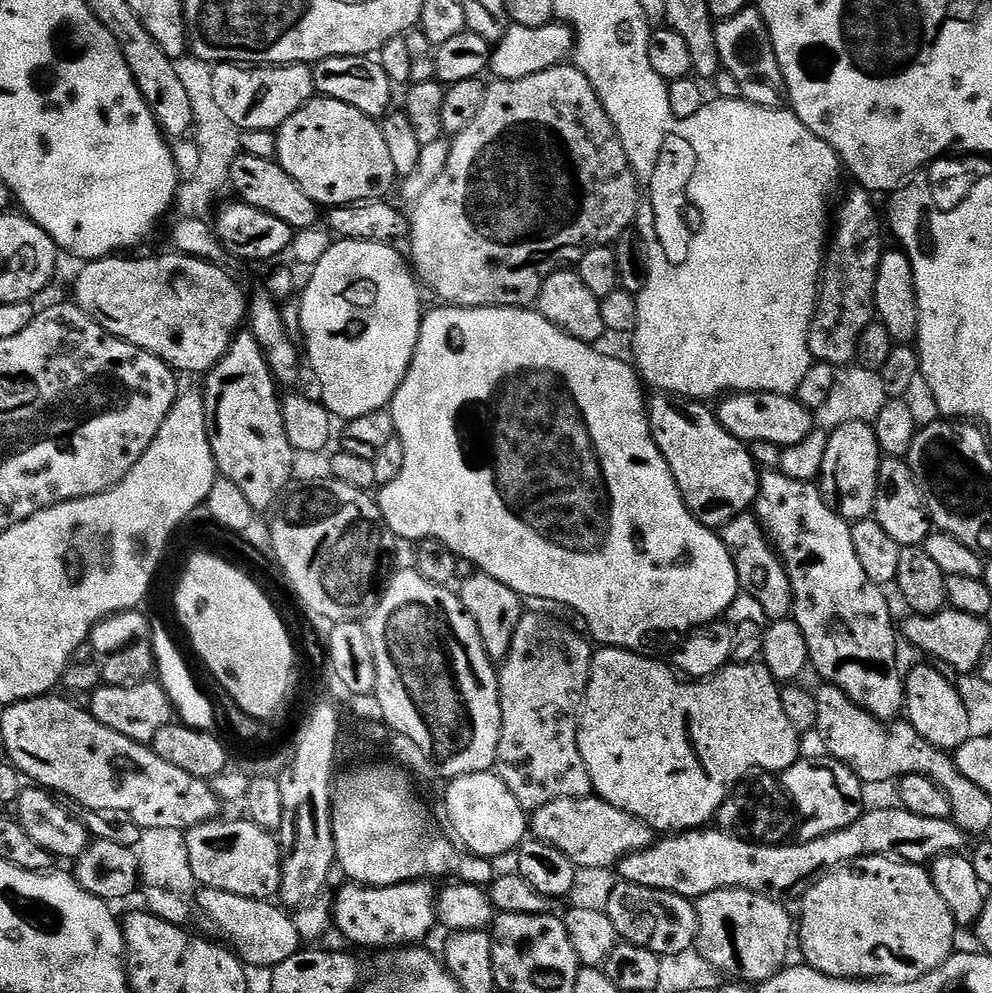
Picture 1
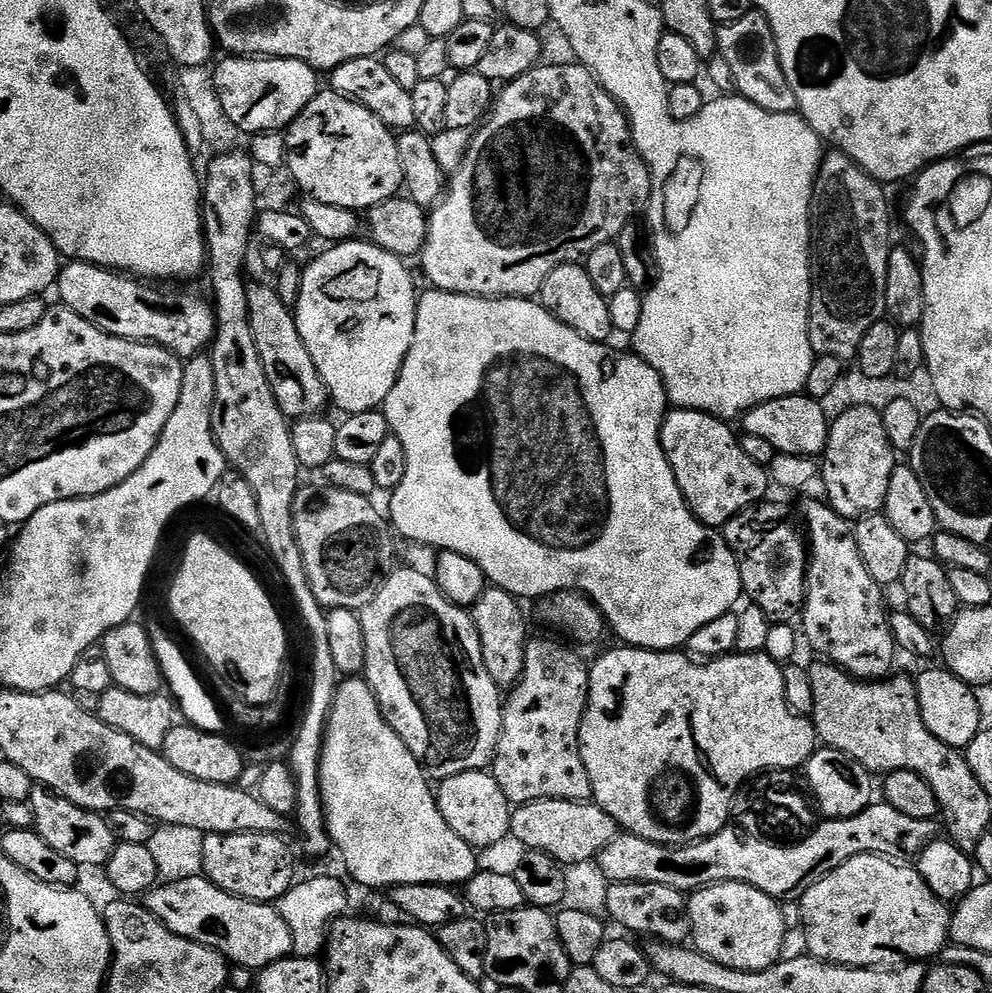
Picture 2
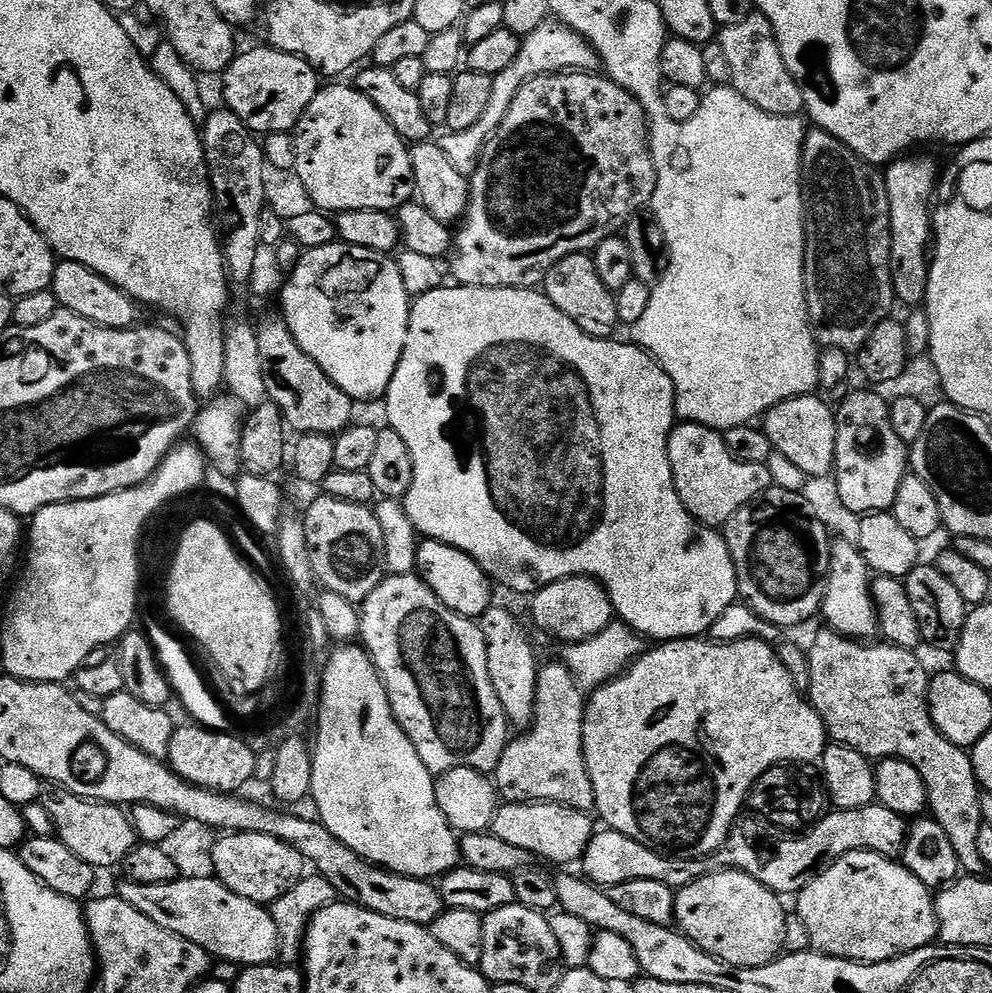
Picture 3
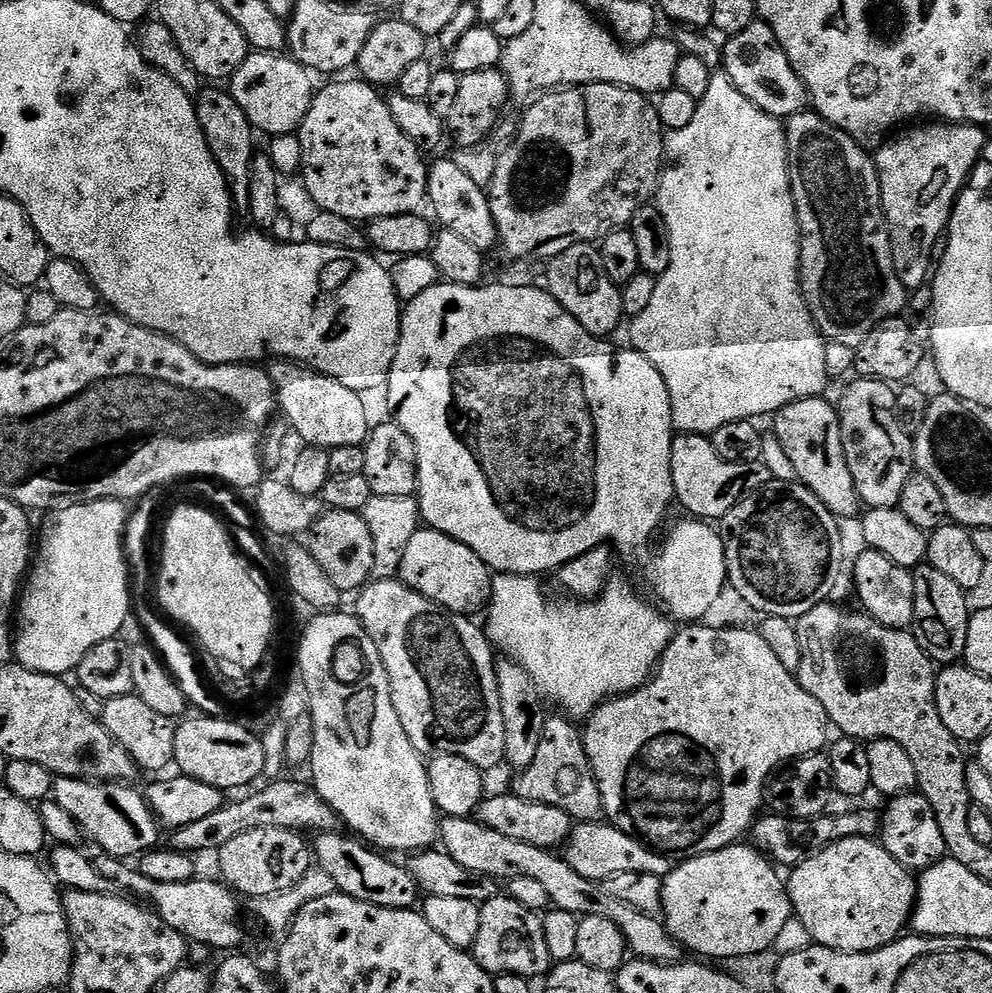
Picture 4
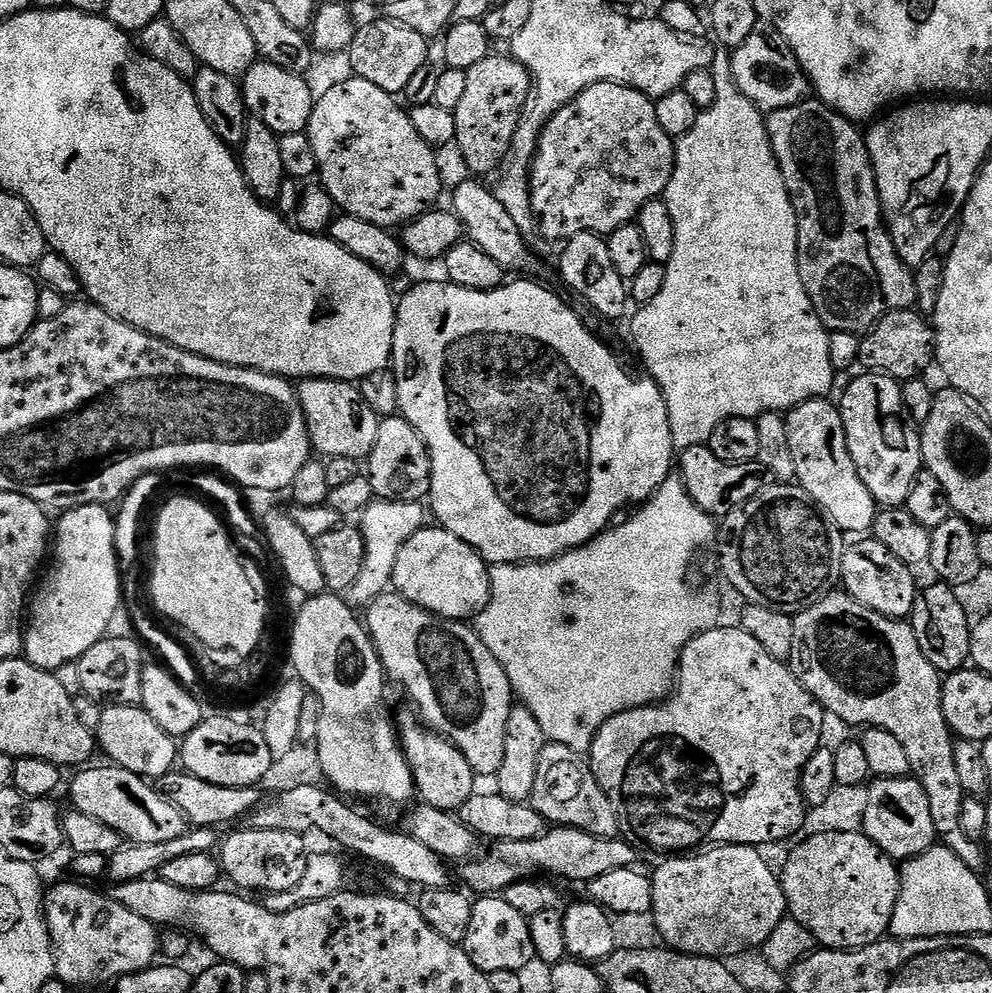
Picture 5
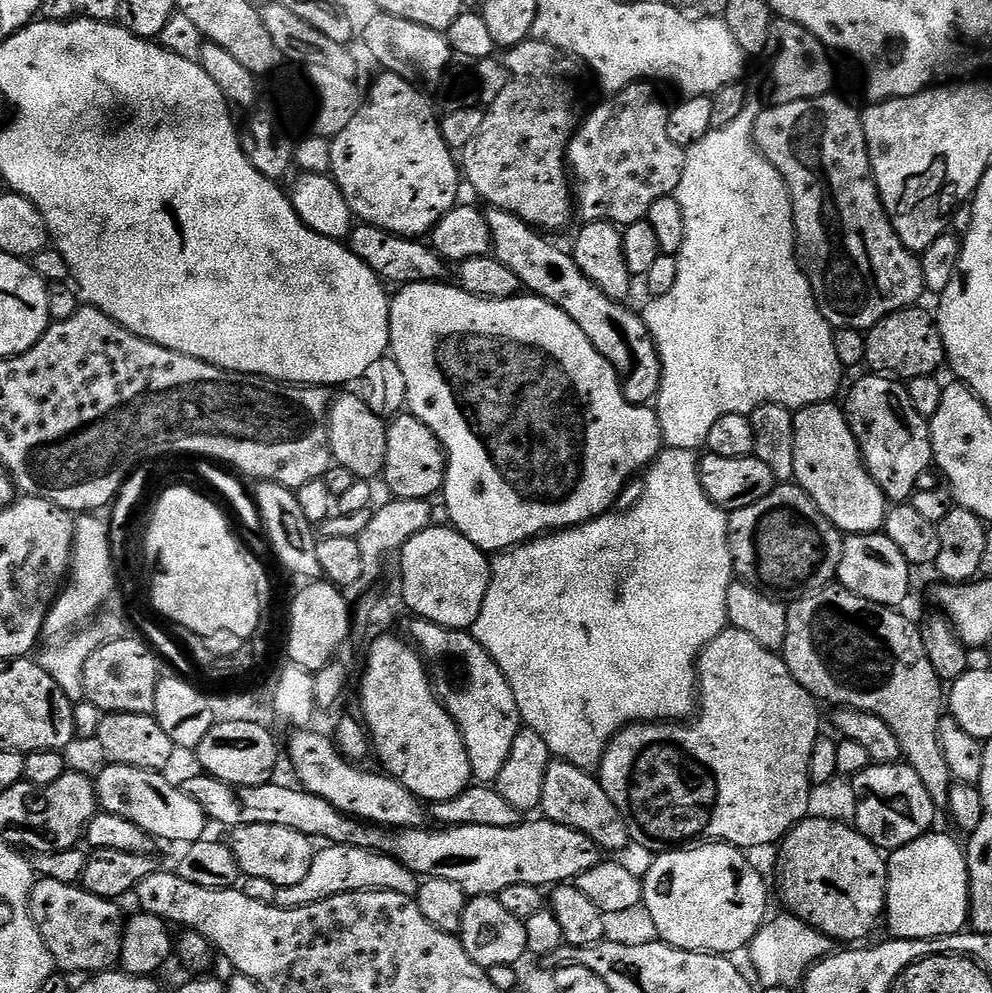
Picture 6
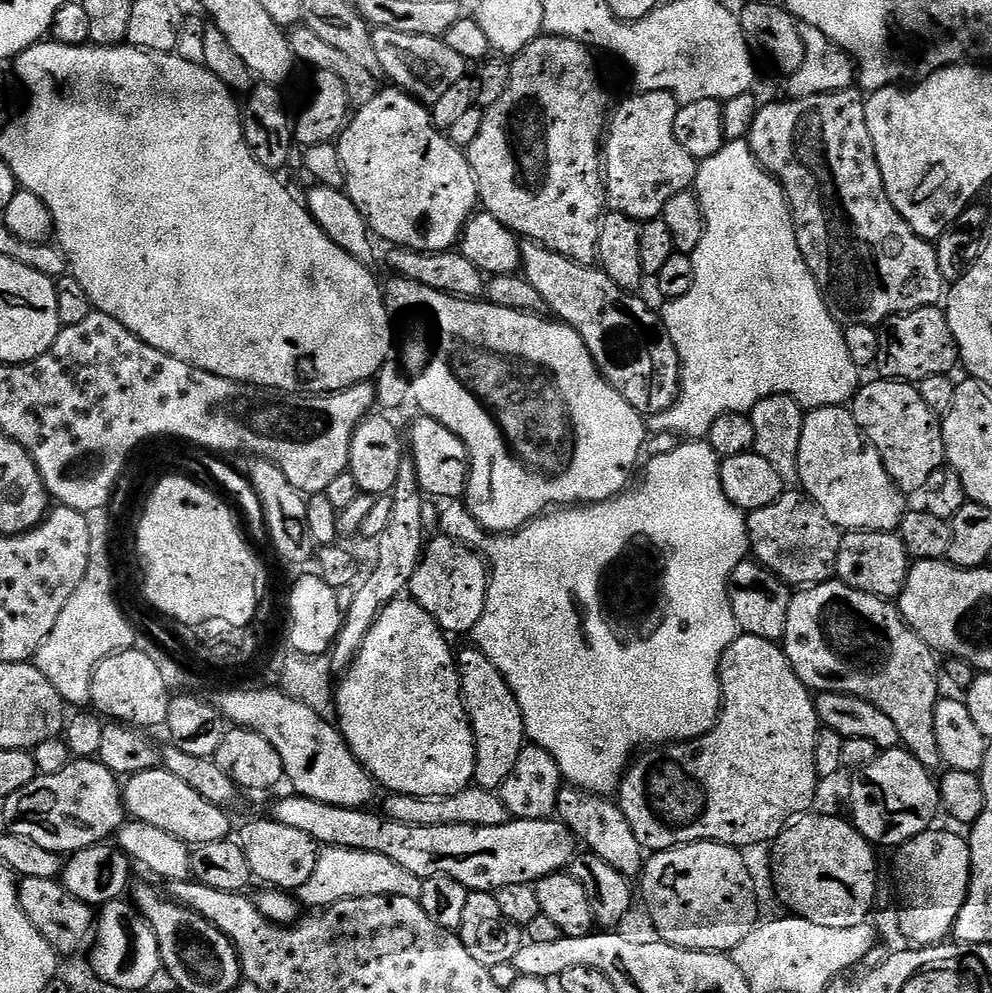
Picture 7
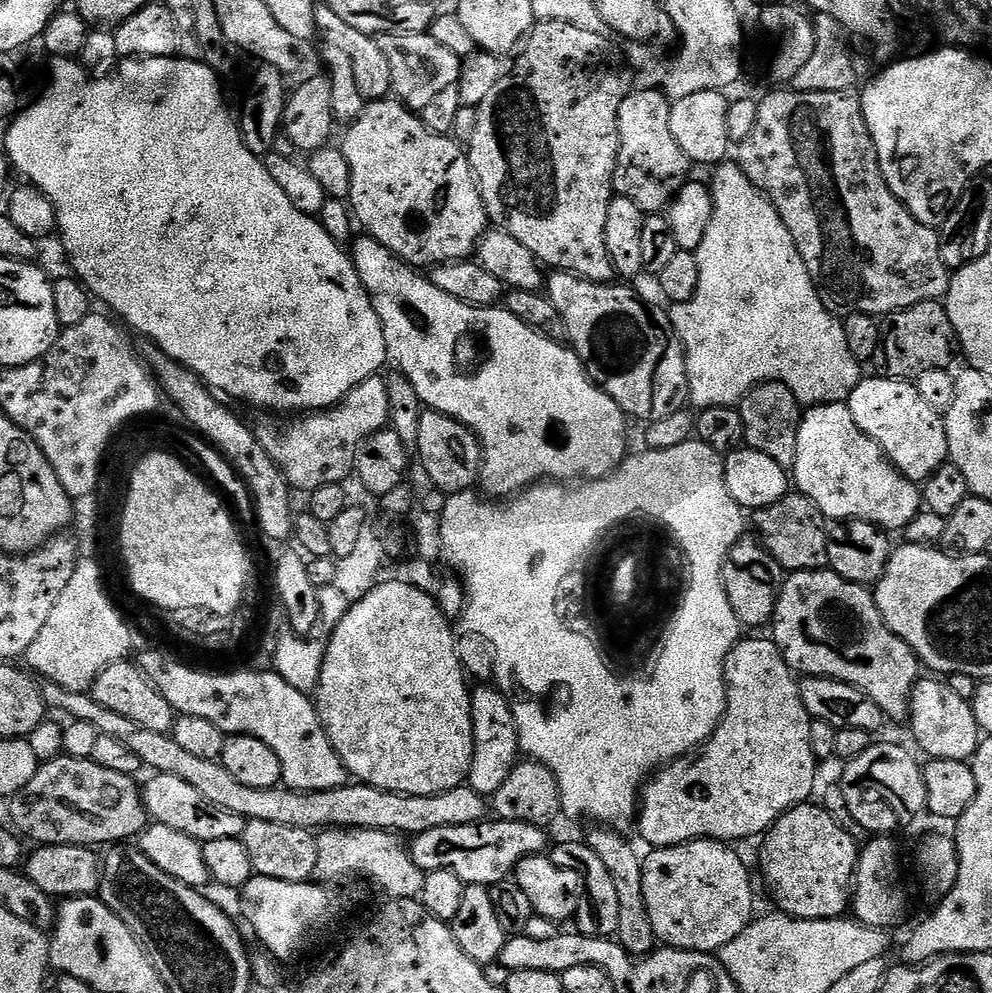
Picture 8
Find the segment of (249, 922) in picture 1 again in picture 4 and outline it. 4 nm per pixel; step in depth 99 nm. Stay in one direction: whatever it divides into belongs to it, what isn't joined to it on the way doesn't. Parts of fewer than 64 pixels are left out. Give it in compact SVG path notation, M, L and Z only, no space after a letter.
M100 854L97 857L94 860L96 872L102 874L102 878L106 878L106 882L110 882L113 889L137 901L147 902L156 915L162 918L162 922L182 934L185 940L193 945L205 944L208 948L239 949L236 947L244 940L244 928L240 925L242 904L239 904L241 901L231 888L220 882L202 881L197 878L186 882L150 882L150 878L143 876L133 865L131 868L128 865L131 863L125 862L119 856Z

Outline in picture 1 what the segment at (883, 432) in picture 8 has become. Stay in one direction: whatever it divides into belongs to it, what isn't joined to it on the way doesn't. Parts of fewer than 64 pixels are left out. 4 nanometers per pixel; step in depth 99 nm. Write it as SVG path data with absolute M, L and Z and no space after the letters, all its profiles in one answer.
M866 421L846 422L828 432L826 459L818 477L818 487L825 502L849 522L869 519L876 511L878 470L882 453L875 427Z

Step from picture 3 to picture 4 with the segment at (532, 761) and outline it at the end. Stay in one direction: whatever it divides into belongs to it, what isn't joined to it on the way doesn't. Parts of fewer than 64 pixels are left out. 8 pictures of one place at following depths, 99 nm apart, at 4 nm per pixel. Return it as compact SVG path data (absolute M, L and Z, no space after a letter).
M549 715L545 719L538 754L534 757L534 762L530 762L530 766L519 773L520 781L517 782L515 791L523 800L533 800L564 810L573 821L599 821L604 816L602 794L598 790L598 782L584 749L581 729L571 719L555 715Z

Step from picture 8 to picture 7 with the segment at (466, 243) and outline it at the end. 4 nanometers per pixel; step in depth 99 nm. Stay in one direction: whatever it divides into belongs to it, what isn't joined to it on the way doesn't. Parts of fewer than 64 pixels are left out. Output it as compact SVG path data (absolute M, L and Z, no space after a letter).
M388 86L385 92L380 92L373 100L366 101L357 112L355 109L354 115L345 123L344 131L338 137L338 147L344 167L344 188L347 196L352 200L357 210L361 212L367 227L373 233L376 231L382 239L389 240L389 245L398 248L413 248L419 252L447 252L459 241L460 233L463 232L465 226L468 225L468 220L478 208L476 179L468 165L467 155L457 148L445 133L435 128L432 124L431 111L421 104L415 96L410 96L407 92L395 86Z

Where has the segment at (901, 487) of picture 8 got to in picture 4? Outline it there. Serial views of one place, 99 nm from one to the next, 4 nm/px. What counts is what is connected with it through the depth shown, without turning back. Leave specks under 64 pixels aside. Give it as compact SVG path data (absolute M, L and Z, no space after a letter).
M811 396L809 400L790 402L782 411L775 413L776 428L774 435L782 442L782 450L796 471L796 480L806 485L812 493L828 507L833 516L843 518L861 511L860 495L854 490L854 478L850 478L850 466L846 466L846 454L842 450L842 430L840 429L840 413L835 403L827 404L827 399Z

